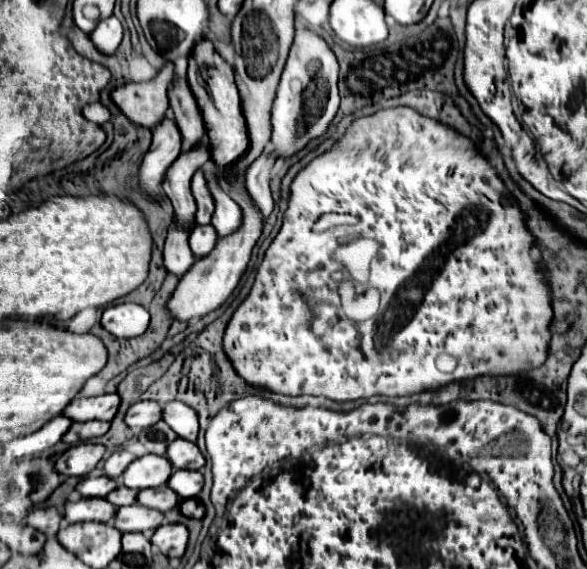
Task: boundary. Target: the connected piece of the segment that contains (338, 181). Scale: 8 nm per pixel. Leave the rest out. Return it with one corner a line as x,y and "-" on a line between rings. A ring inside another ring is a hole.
411,107
381,109
373,115
359,117
347,127
345,135
331,149
311,159
291,181
289,207
283,215
283,225
277,237
271,241
269,249
265,251
265,259
257,269
257,277
249,295
243,299
243,303
237,307
231,321
227,323
223,335
223,351
231,361
235,373
241,379
245,379
245,383
249,383
251,387
263,387
279,395
323,395
331,401
369,399
371,395
407,397
421,391
435,391
453,381
473,379
479,375
489,375
489,377
519,375
521,371
531,371
535,367
541,367
547,359
549,341
551,341
551,321
553,321
551,289
549,283
545,281
547,275
543,275
545,269
543,263
531,257
531,249
535,247
535,237
531,233
519,233
525,231
523,227
525,227
525,213
519,209
515,197
505,189
501,177
491,167
489,159
485,159
475,149
471,139
455,131
455,127
441,123
439,119
423,117
-
357,239
375,239
379,243
379,253
371,261
369,281
365,285
355,283
356,296
374,288
381,293
381,307
377,317
355,319
353,323
345,317
345,313
341,313
337,283
331,281
329,275
331,271
337,271
335,263
331,261
331,251
337,249
339,245
353,243

